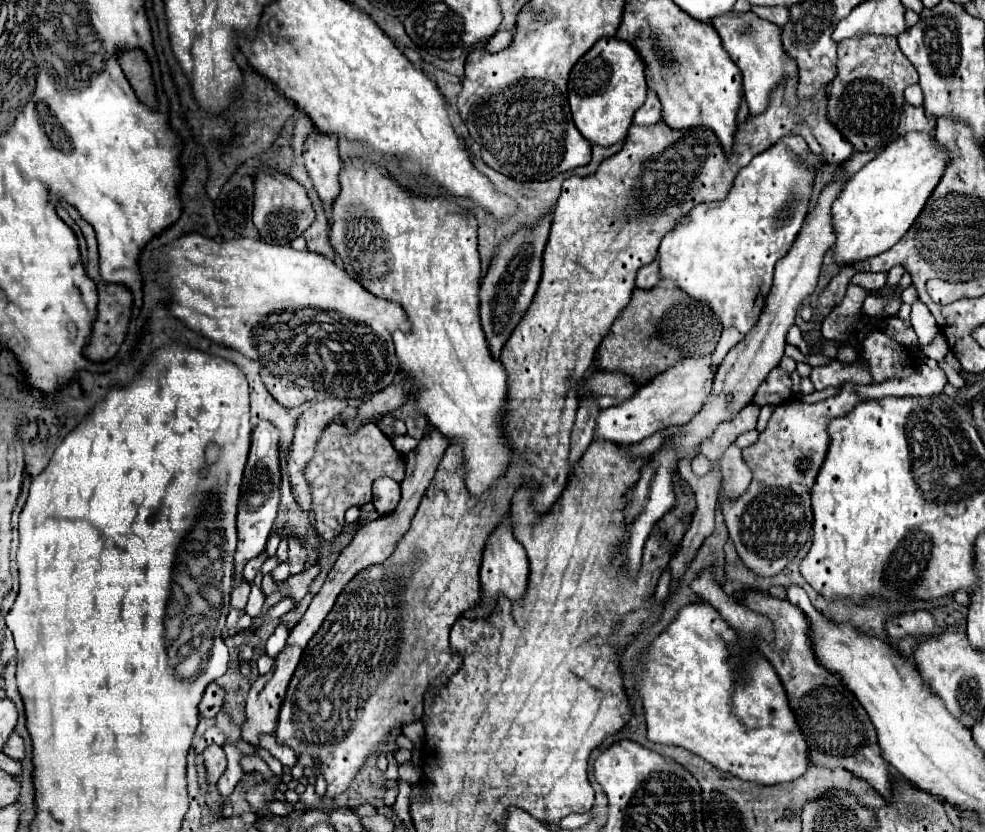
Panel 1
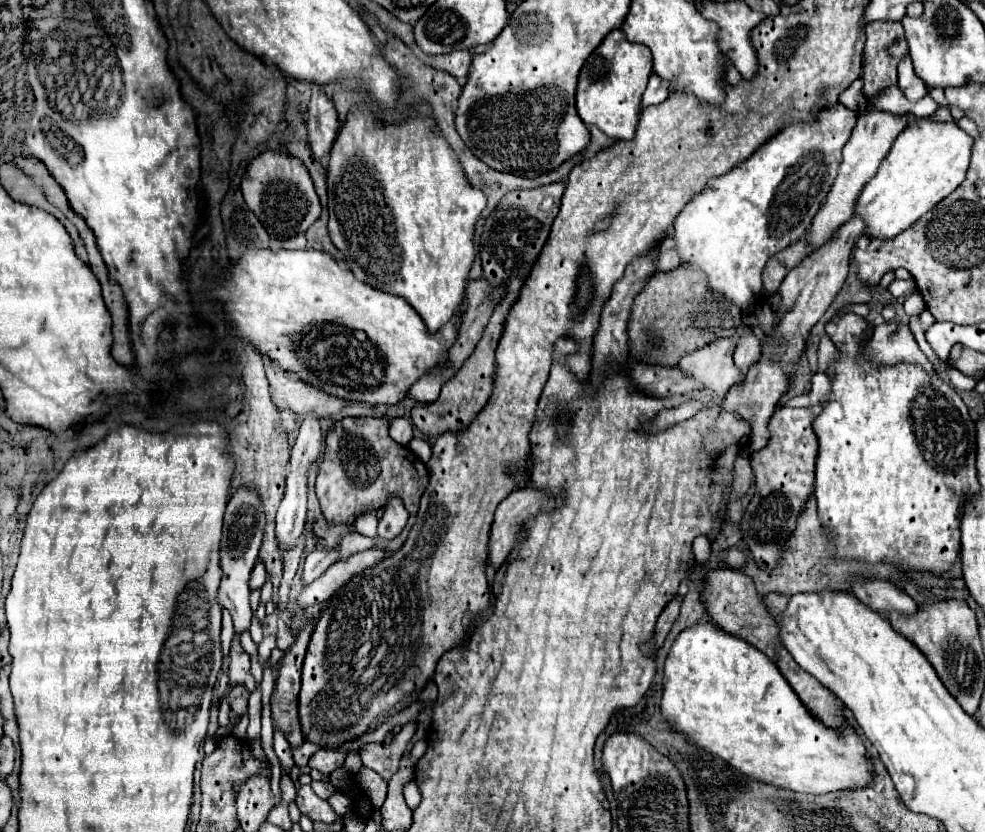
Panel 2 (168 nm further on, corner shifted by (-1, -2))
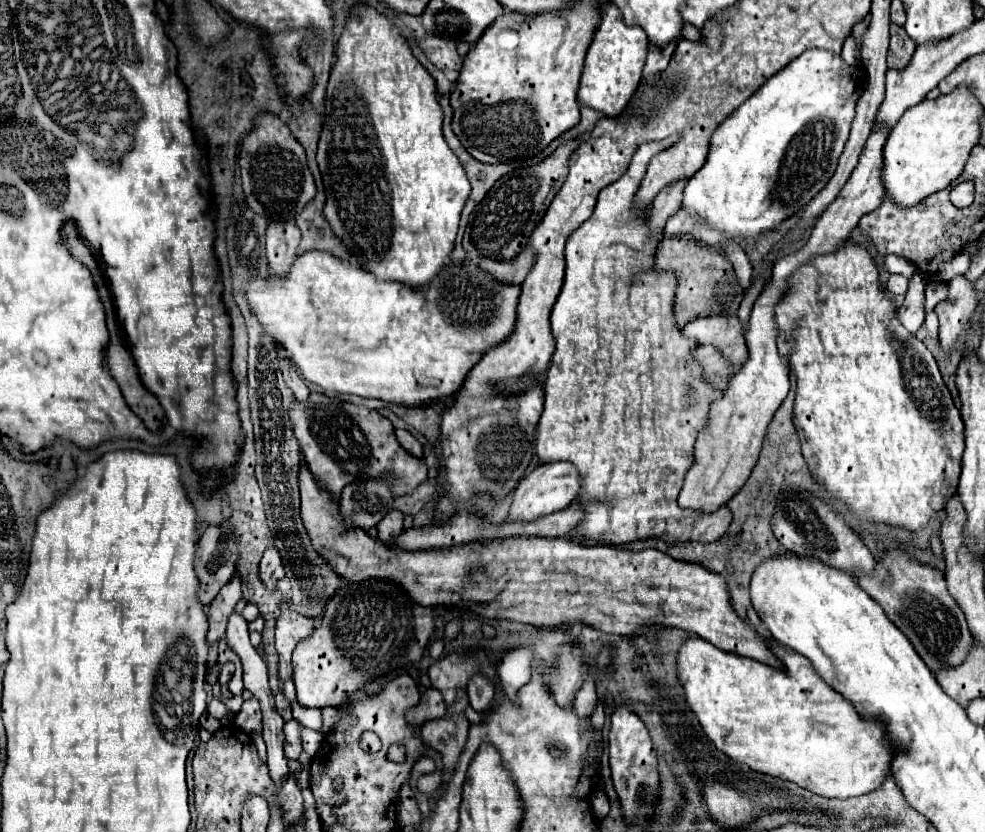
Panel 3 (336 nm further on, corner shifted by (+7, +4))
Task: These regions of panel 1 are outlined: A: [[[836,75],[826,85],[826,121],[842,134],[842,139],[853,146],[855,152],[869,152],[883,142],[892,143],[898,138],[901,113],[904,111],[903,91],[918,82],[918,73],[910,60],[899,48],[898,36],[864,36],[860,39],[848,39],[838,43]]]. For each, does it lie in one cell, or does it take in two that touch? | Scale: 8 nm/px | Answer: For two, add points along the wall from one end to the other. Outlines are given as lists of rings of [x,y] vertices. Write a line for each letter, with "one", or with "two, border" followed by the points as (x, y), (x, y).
A: one

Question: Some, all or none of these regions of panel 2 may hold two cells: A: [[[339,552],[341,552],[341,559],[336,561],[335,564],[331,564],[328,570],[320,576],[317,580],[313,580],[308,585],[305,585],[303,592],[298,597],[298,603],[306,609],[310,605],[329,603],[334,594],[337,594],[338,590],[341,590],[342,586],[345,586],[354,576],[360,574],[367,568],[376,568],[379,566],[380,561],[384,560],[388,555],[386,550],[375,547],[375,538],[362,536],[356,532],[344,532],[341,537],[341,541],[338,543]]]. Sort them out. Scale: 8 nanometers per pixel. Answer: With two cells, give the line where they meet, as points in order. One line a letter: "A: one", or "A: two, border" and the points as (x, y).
A: two, border (374, 547), (354, 552), (342, 558)

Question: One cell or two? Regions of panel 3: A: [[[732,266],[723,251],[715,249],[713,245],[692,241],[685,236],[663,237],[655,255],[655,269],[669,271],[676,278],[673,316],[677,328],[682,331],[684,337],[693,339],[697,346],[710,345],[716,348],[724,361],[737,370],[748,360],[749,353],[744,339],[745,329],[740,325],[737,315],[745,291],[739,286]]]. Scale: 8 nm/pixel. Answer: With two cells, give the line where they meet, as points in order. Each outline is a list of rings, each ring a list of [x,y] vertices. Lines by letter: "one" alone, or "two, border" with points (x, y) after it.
A: two, border (736, 315), (696, 317), (682, 330)

